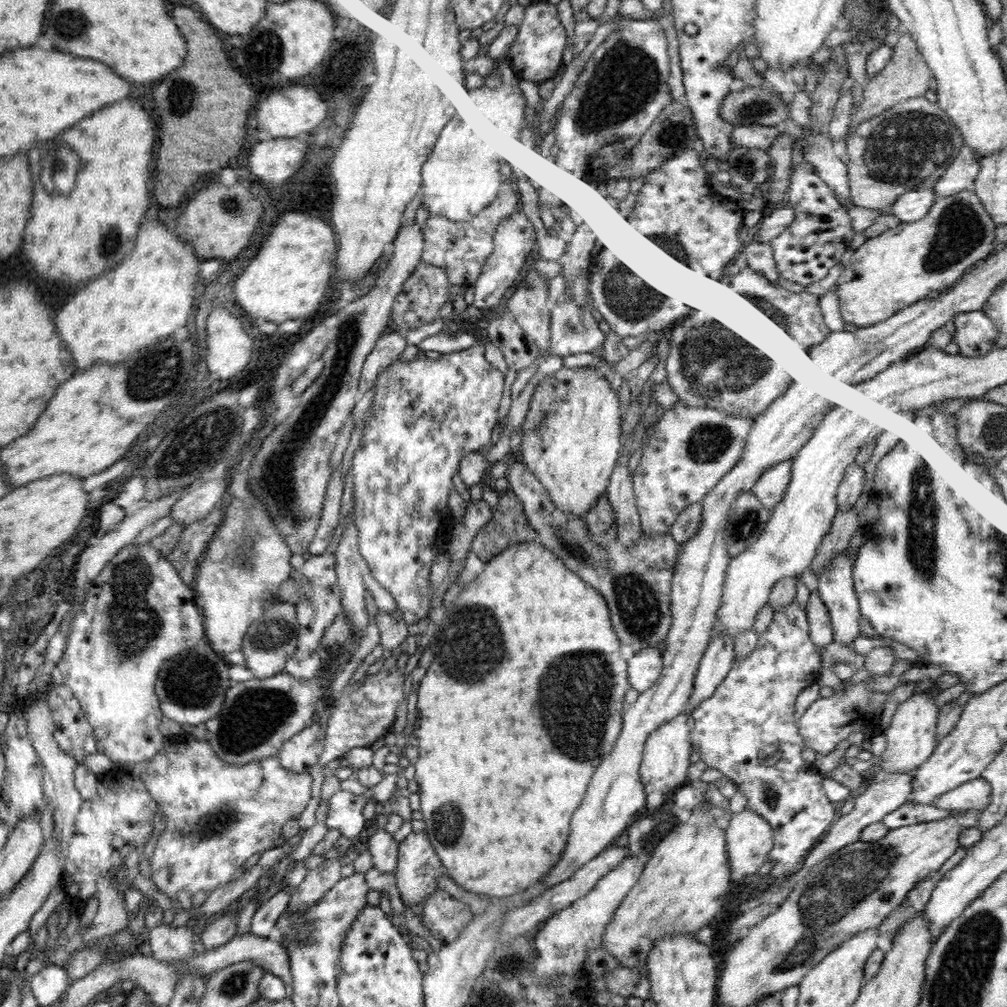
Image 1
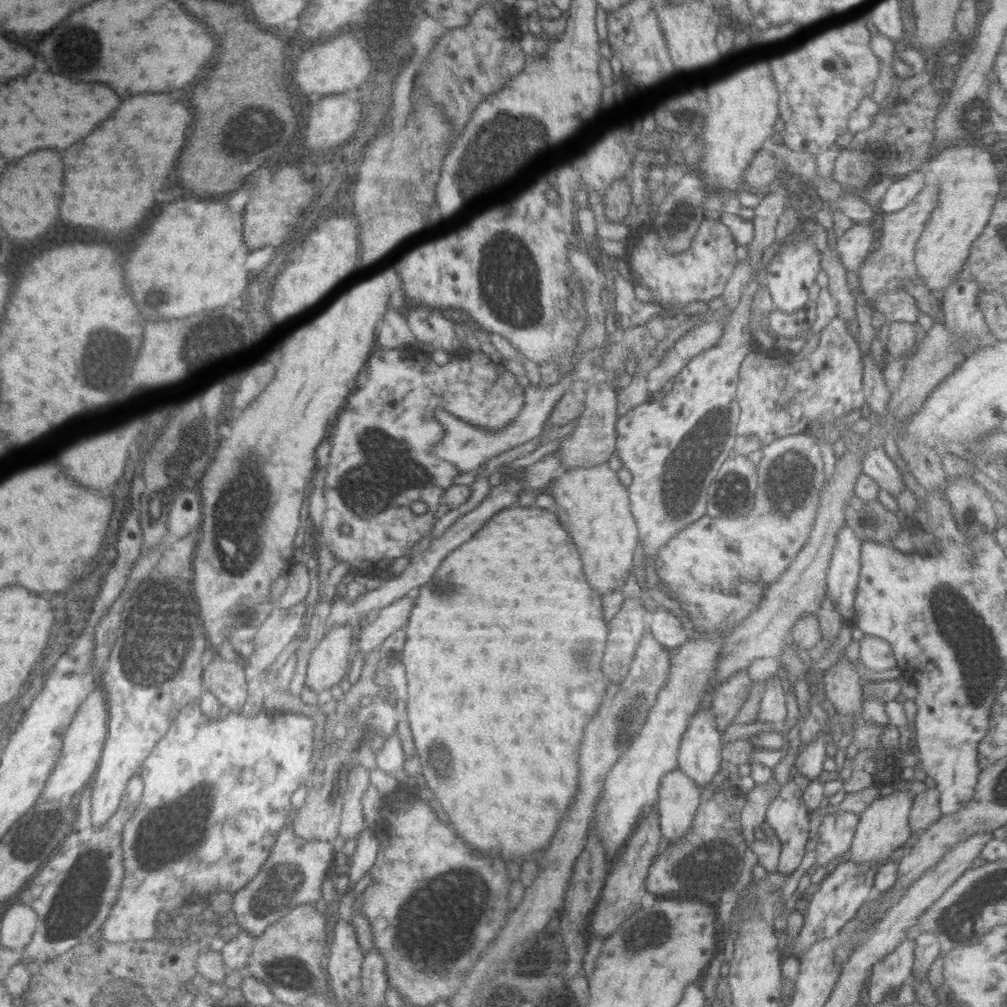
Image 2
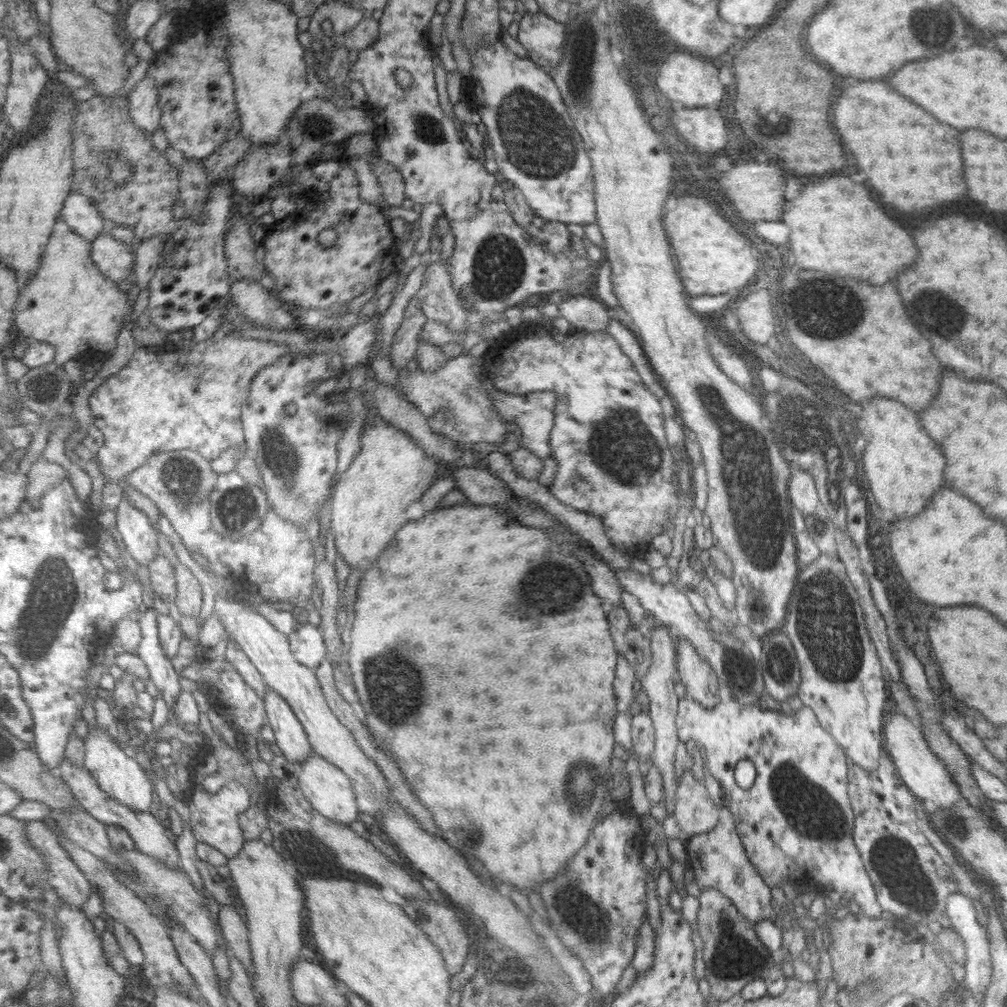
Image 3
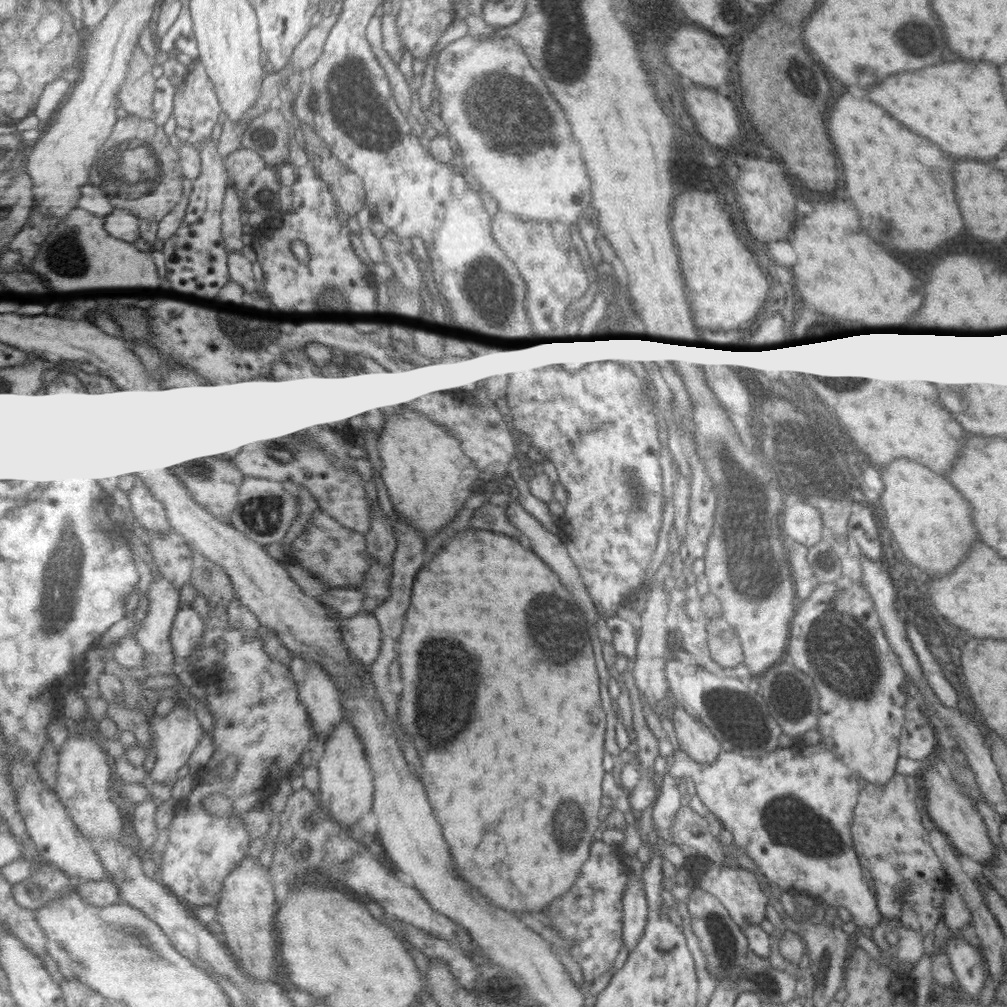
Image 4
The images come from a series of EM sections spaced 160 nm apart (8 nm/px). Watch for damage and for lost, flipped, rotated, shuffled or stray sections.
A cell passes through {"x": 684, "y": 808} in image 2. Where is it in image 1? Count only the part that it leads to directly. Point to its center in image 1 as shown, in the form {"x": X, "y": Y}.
{"x": 661, "y": 768}

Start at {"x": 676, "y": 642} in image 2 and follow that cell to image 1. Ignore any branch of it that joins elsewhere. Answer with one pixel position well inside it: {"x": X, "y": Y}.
{"x": 642, "y": 669}

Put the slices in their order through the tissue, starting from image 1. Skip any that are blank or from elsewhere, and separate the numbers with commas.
1, 4, 3, 2

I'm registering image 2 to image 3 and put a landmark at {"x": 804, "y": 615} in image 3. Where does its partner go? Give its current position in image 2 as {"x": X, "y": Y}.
{"x": 191, "y": 617}

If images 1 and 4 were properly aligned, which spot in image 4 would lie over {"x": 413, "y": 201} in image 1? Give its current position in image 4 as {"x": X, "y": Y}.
{"x": 577, "y": 167}

